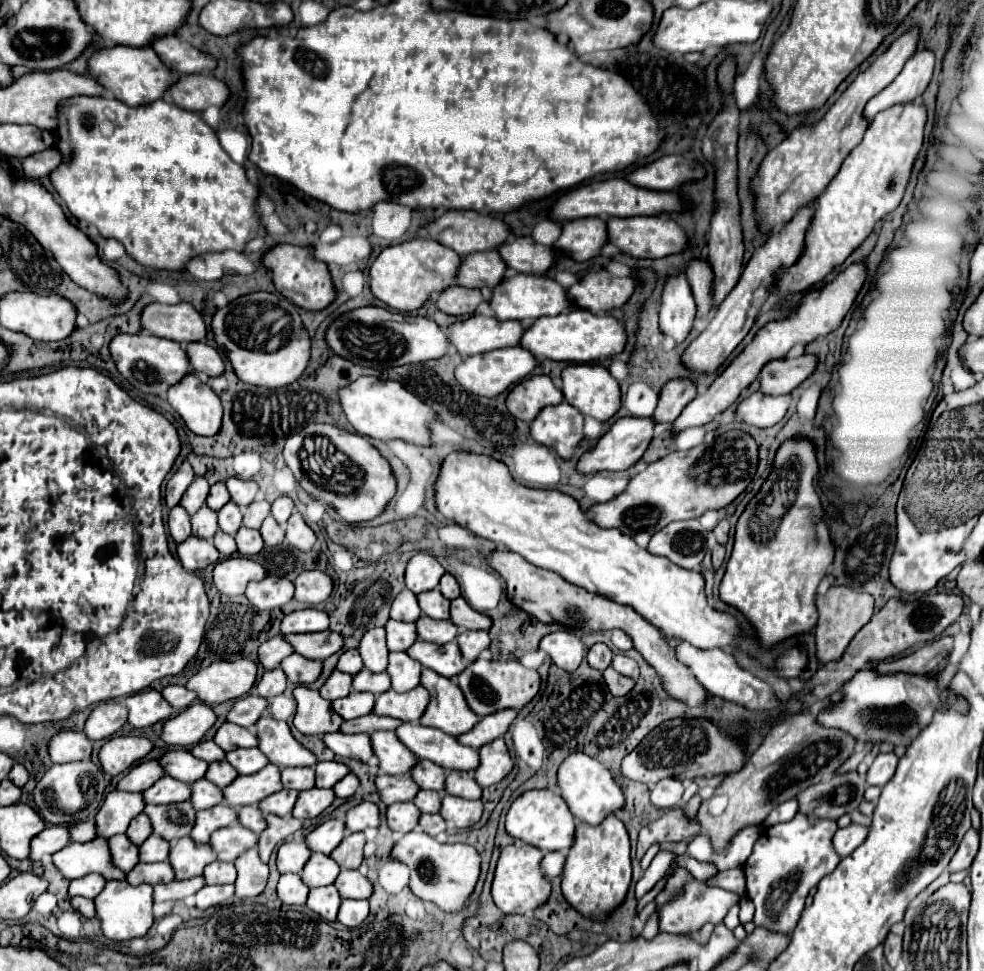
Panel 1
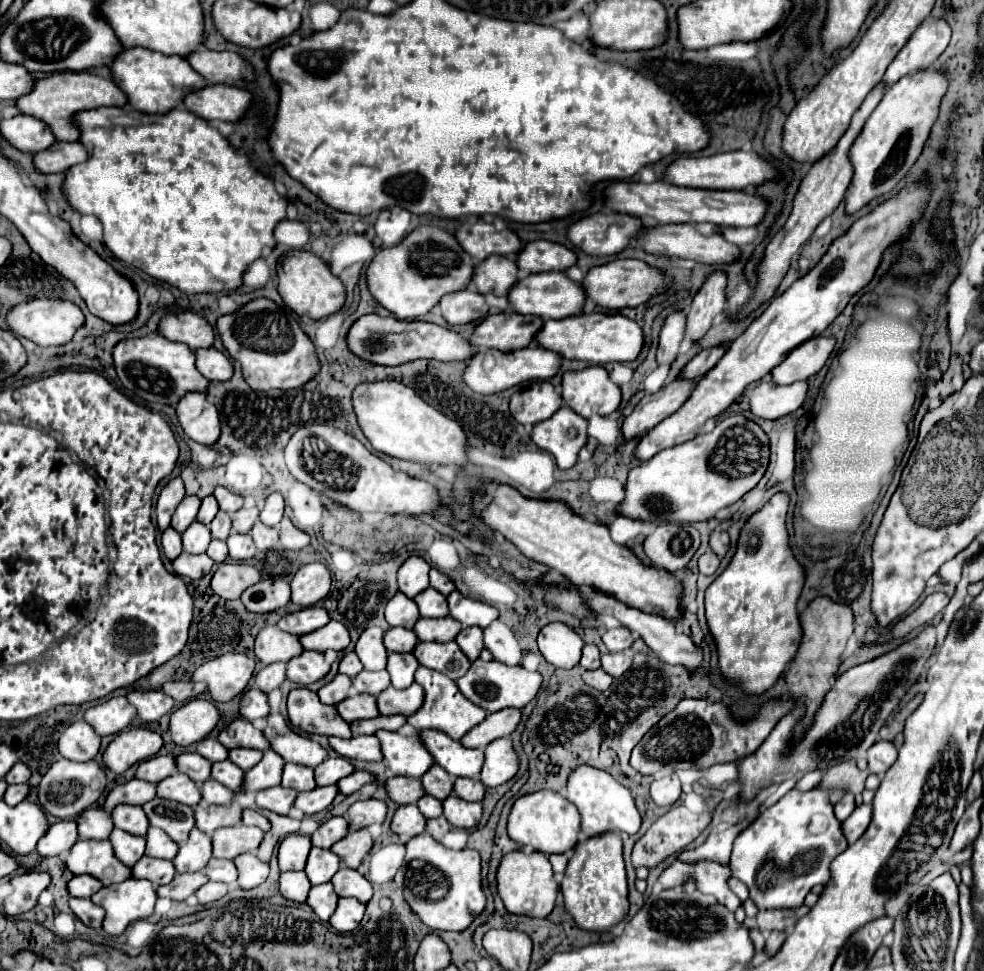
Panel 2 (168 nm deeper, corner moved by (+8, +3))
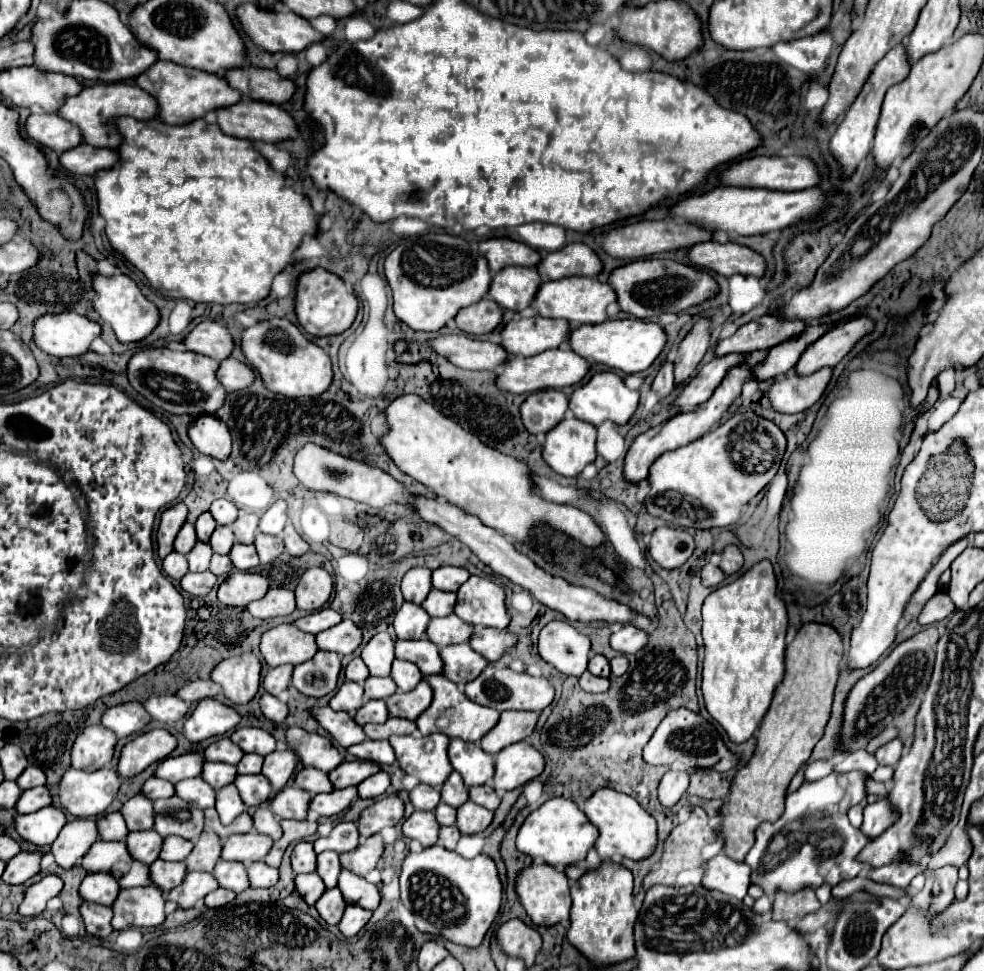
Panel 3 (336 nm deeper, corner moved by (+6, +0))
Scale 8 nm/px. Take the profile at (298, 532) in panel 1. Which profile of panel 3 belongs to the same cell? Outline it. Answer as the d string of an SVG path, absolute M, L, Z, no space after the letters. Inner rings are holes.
M287 525L283 529L283 541L285 541L285 551L289 555L293 555L293 557L301 557L301 555L305 555L309 551L307 541L301 539L301 535L293 529L293 525Z

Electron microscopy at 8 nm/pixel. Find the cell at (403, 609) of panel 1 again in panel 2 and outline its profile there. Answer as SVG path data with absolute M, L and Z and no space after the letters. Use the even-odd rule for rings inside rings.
M397 592L385 608L385 618L389 626L403 626L403 628L413 628L415 622L419 620L419 610L415 600L403 596L403 592Z

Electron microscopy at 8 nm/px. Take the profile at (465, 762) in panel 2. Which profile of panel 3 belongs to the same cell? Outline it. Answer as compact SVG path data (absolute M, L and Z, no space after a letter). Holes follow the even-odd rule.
M451 739L449 761L457 773L461 773L467 787L489 783L493 777L493 759L477 743Z

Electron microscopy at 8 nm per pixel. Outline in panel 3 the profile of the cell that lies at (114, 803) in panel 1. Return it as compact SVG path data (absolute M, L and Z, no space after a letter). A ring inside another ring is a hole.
M151 777L151 779L145 781L145 785L141 789L141 795L145 795L151 801L157 801L157 799L173 797L175 791L173 791L173 783L163 781L163 779L157 779L157 777Z

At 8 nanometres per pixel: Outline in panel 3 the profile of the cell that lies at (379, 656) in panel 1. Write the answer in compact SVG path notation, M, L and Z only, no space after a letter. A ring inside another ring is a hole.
M377 633L371 637L371 641L363 647L361 659L369 667L371 675L387 677L391 673L391 663L395 659L393 655L393 639L387 633Z

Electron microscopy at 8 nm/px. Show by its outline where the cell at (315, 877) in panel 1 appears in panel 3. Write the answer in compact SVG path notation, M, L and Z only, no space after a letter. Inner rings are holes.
M325 851L325 853L317 855L317 875L323 879L327 889L337 885L339 871L341 871L341 863L339 863L339 855L337 853Z

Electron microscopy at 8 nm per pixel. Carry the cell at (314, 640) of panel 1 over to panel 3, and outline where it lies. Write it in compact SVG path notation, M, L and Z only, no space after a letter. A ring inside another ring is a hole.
M343 619L335 627L319 633L315 639L321 651L335 651L339 655L349 655L361 645L361 629L355 627L353 621Z

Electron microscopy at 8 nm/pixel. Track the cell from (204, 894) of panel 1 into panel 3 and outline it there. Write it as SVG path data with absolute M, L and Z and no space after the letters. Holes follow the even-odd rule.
M219 887L219 889L211 891L211 893L205 897L205 905L207 905L207 907L221 907L221 905L231 903L233 899L235 899L235 893L233 893L233 891Z

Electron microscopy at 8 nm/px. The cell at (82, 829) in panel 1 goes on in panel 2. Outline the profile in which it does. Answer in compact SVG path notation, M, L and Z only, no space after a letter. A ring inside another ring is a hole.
M89 808L77 818L77 828L79 828L79 838L95 838L95 840L107 840L113 826L111 816L101 810L101 808Z

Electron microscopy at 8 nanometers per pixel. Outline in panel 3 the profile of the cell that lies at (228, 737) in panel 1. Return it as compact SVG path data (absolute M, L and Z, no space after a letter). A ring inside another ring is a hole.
M241 727L235 729L229 737L235 745L239 745L245 753L257 753L257 755L269 755L275 751L275 739L263 729L255 727Z

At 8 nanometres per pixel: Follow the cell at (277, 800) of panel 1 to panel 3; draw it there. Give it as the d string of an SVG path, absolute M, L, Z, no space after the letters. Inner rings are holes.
M285 787L275 793L267 805L281 819L305 819L311 795L299 787Z

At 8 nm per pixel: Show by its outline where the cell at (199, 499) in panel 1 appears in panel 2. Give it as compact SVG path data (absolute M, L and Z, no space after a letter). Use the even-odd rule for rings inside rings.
M185 496L173 514L171 526L175 526L177 532L185 532L189 528L189 524L195 520L199 506L201 506L201 500L197 496Z

